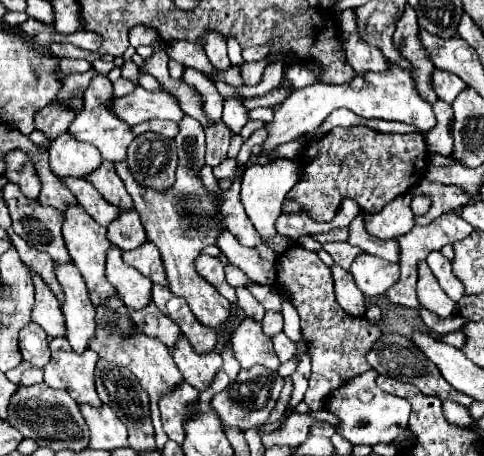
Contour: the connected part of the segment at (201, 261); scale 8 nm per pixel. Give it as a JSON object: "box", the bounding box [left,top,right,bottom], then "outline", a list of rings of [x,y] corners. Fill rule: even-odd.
{"box":[197,254,237,302],"outline":[[[201,254],[197,258],[197,272],[201,272],[201,276],[205,280],[209,280],[209,284],[213,284],[217,288],[217,292],[221,292],[229,302],[237,302],[237,294],[235,294],[235,288],[231,288],[227,282],[225,282],[225,274],[223,274],[223,264],[219,258],[213,258],[213,256],[207,256],[207,254]]]}

